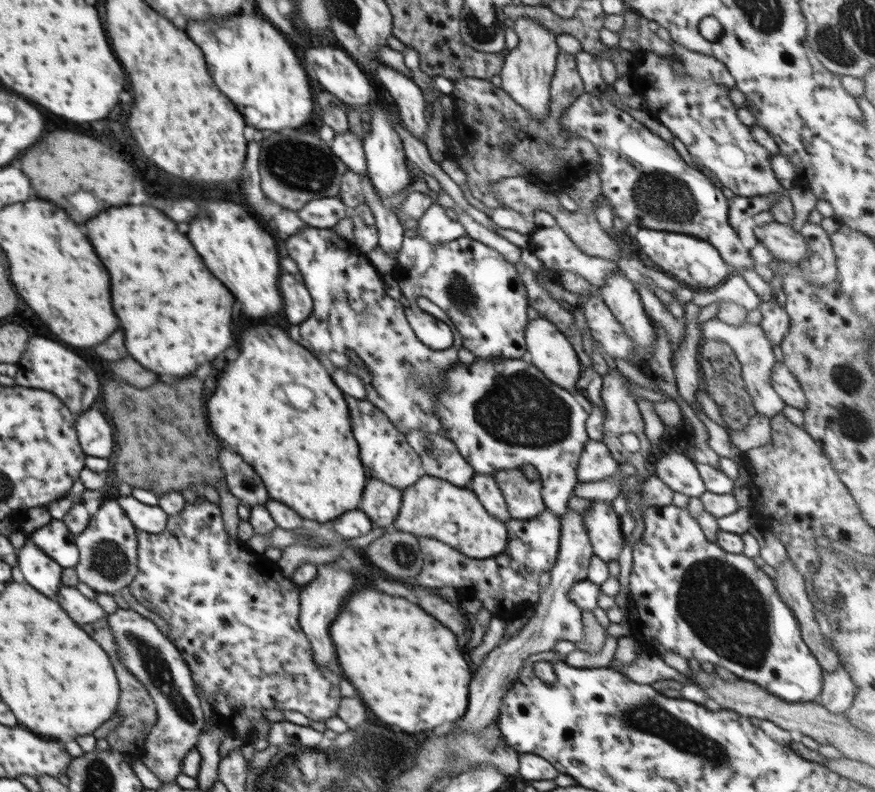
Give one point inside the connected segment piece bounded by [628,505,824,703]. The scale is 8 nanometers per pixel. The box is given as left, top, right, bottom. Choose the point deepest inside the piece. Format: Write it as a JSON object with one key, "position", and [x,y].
{"position":[680,579]}

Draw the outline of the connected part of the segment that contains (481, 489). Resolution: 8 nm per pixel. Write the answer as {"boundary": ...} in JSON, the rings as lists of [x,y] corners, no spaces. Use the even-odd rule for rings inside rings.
{"boundary":[[[478,474],[472,478],[472,492],[478,496],[478,500],[484,504],[484,508],[488,510],[488,514],[496,516],[498,520],[506,522],[510,520],[508,507],[504,498],[502,498],[502,492],[498,490],[494,478],[490,475]]]}

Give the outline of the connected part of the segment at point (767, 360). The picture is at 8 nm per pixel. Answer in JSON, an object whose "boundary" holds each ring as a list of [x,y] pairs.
{"boundary":[[[716,317],[701,325],[702,340],[718,339],[728,343],[732,347],[735,357],[741,366],[741,379],[743,380],[745,389],[751,396],[757,414],[771,418],[778,413],[782,413],[785,402],[774,390],[771,383],[771,370],[778,360],[773,353],[774,346],[771,340],[765,335],[761,325],[752,325],[745,322],[740,326],[732,326],[718,320]]]}

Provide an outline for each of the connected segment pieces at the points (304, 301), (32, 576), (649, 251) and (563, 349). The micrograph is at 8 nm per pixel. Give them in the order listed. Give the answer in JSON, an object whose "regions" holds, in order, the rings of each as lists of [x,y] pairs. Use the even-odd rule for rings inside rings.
{"regions":[[[[292,274],[280,276],[280,292],[284,298],[284,310],[292,324],[304,322],[313,311],[313,298],[308,294],[301,278]]],[[[26,538],[24,546],[18,551],[17,577],[30,584],[37,592],[50,598],[58,596],[62,586],[63,568],[38,548],[30,538]]],[[[642,228],[636,232],[636,242],[642,248],[642,252],[652,258],[660,268],[670,272],[672,277],[686,286],[713,287],[724,282],[733,274],[732,268],[722,258],[717,248],[708,241],[676,232],[656,232],[656,229]]],[[[539,316],[528,321],[525,330],[525,341],[527,344],[527,361],[539,368],[548,380],[560,385],[568,392],[577,391],[577,382],[581,376],[578,355],[570,341],[558,330],[558,325],[548,320],[546,317]]]]}

